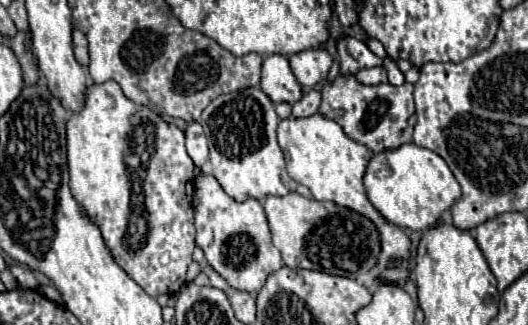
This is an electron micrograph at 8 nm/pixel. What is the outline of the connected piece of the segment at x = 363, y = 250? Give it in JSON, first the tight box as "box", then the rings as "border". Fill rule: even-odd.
{"box":[264,192,380,278],"border":[[[296,192],[286,196],[268,196],[264,212],[272,230],[272,242],[282,252],[288,268],[306,268],[326,274],[358,278],[376,266],[380,238],[376,226],[354,210],[332,202],[316,202]]]}

